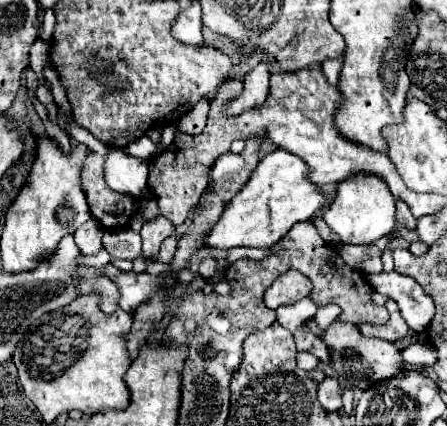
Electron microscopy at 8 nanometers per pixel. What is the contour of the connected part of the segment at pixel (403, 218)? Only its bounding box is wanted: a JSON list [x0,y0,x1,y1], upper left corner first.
[397,201,417,231]

